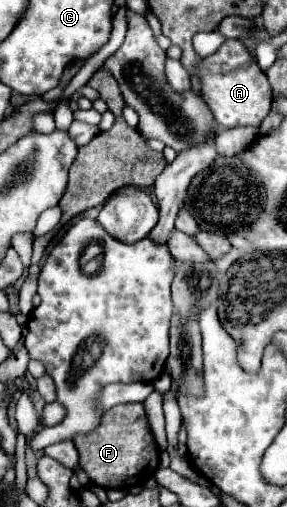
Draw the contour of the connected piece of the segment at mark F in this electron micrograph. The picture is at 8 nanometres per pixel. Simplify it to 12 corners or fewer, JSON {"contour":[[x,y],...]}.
{"contour":[[119,404],[75,438],[101,488],[145,484],[159,450],[143,404]]}

